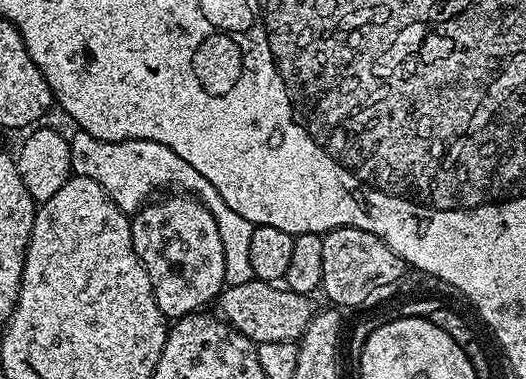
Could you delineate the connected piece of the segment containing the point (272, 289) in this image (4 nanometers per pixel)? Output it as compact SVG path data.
M253 279L243 284L223 287L216 308L227 324L240 330L240 334L244 334L254 344L260 345L264 342L301 340L316 311L316 305L312 301L310 296L296 294L288 287L275 286L269 280Z

